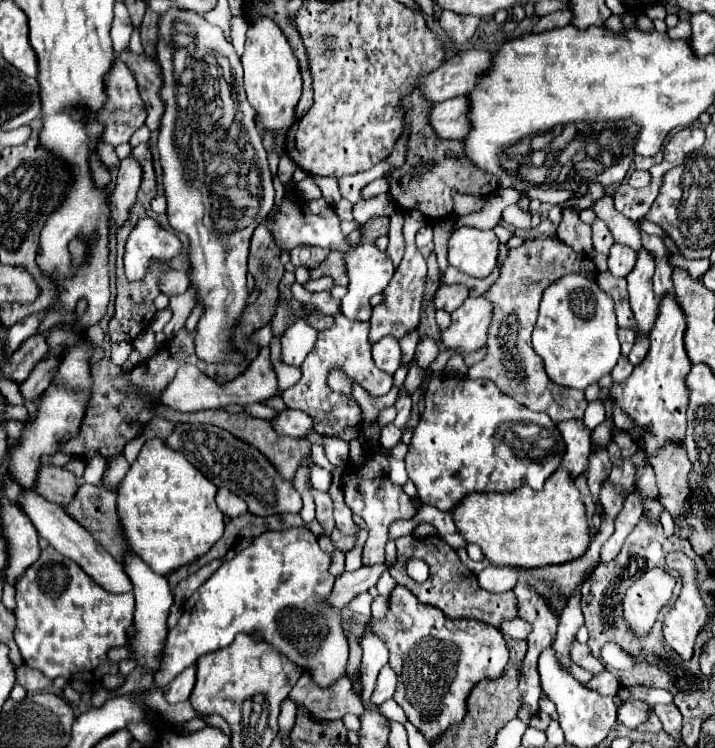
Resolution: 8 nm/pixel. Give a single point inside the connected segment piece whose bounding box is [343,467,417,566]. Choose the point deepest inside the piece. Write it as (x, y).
(379, 502)

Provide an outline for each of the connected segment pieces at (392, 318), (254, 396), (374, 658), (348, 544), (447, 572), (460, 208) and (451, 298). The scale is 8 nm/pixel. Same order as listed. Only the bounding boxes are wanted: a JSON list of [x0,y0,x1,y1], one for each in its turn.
[[369,210,427,344],[155,346,279,412],[360,628,389,712],[331,528,356,552],[391,536,517,626],[453,194,485,216],[433,284,469,314]]

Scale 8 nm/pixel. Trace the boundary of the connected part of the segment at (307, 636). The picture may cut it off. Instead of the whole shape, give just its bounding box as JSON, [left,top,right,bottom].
[155,528,349,688]

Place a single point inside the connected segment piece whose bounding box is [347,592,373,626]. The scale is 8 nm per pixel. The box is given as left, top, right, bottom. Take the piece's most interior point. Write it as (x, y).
(361, 603)

